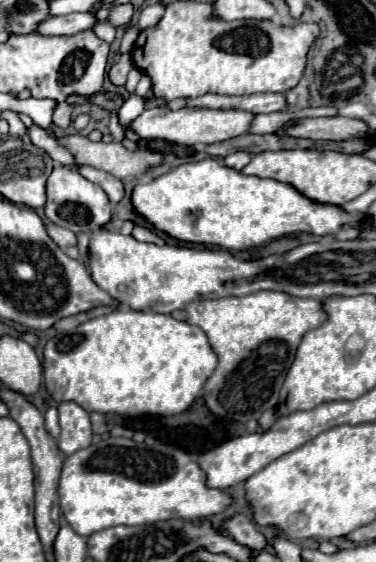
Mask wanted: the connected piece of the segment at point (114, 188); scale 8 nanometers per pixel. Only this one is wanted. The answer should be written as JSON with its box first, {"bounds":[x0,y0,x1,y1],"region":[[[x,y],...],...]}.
{"bounds":[79,167,125,205],"region":[[[79,167],[79,173],[81,173],[85,179],[101,185],[101,189],[107,193],[107,197],[111,199],[113,205],[117,205],[117,203],[123,199],[125,189],[123,189],[121,179],[115,179],[113,175],[105,173],[105,171],[99,171],[99,169],[93,169],[93,167]]]}

